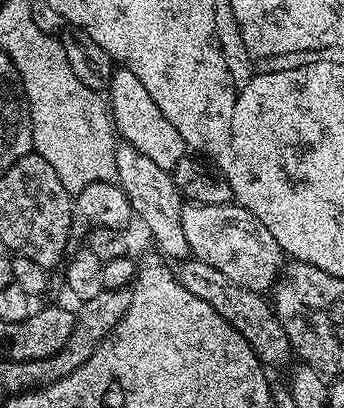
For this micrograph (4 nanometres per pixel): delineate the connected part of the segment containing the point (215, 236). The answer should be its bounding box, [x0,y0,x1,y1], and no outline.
[181,201,285,292]

